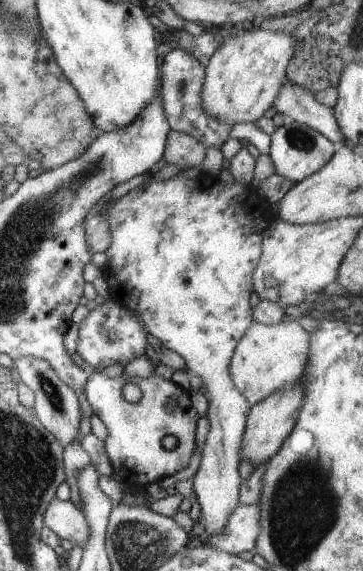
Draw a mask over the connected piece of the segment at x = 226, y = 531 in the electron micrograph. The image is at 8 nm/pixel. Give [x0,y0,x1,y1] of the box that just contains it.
[197,504,259,555]

